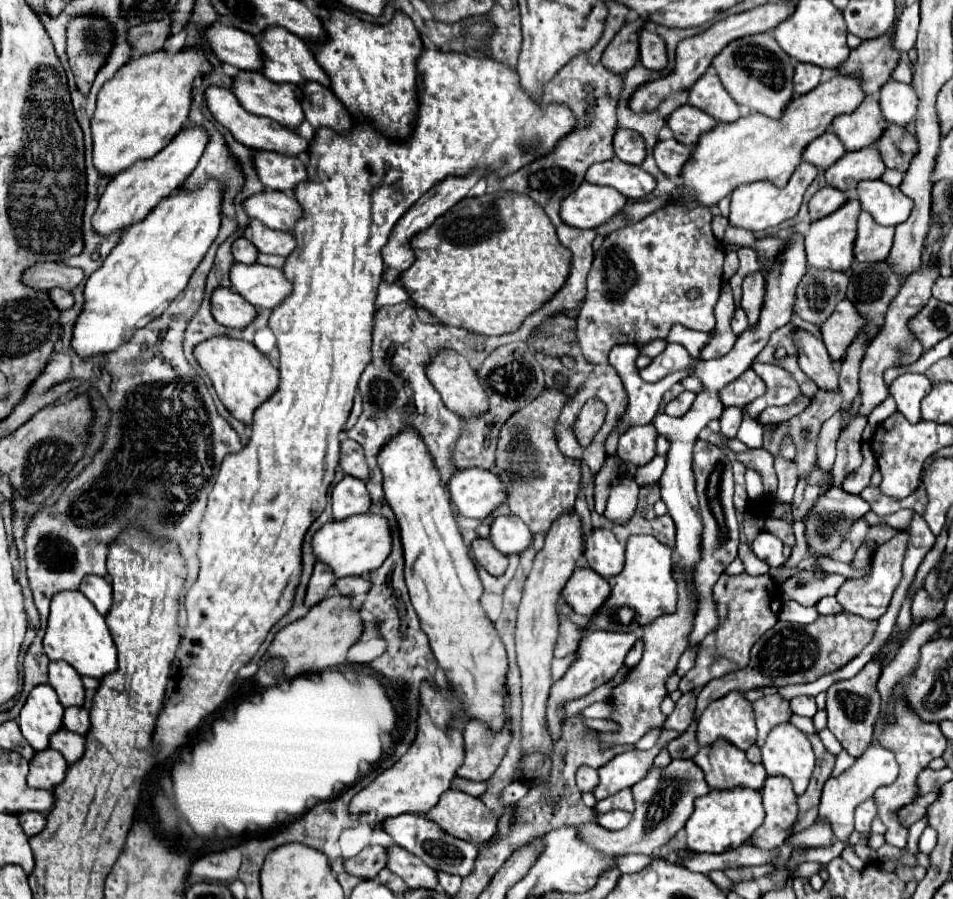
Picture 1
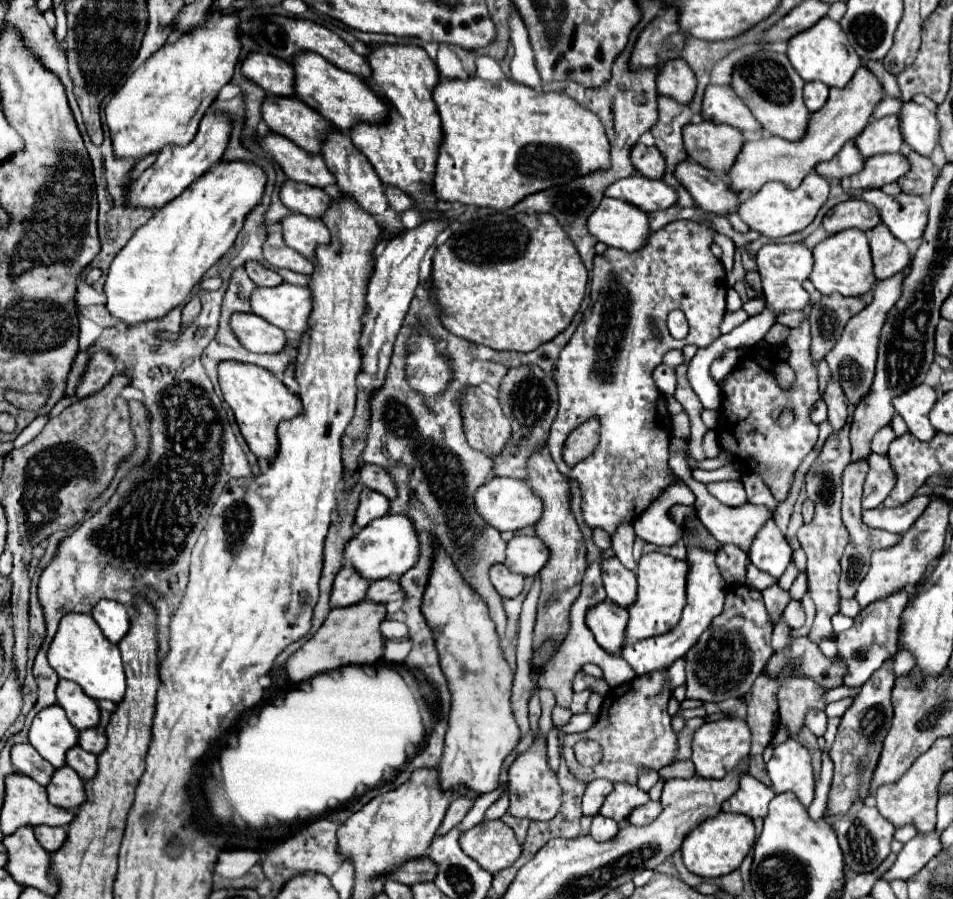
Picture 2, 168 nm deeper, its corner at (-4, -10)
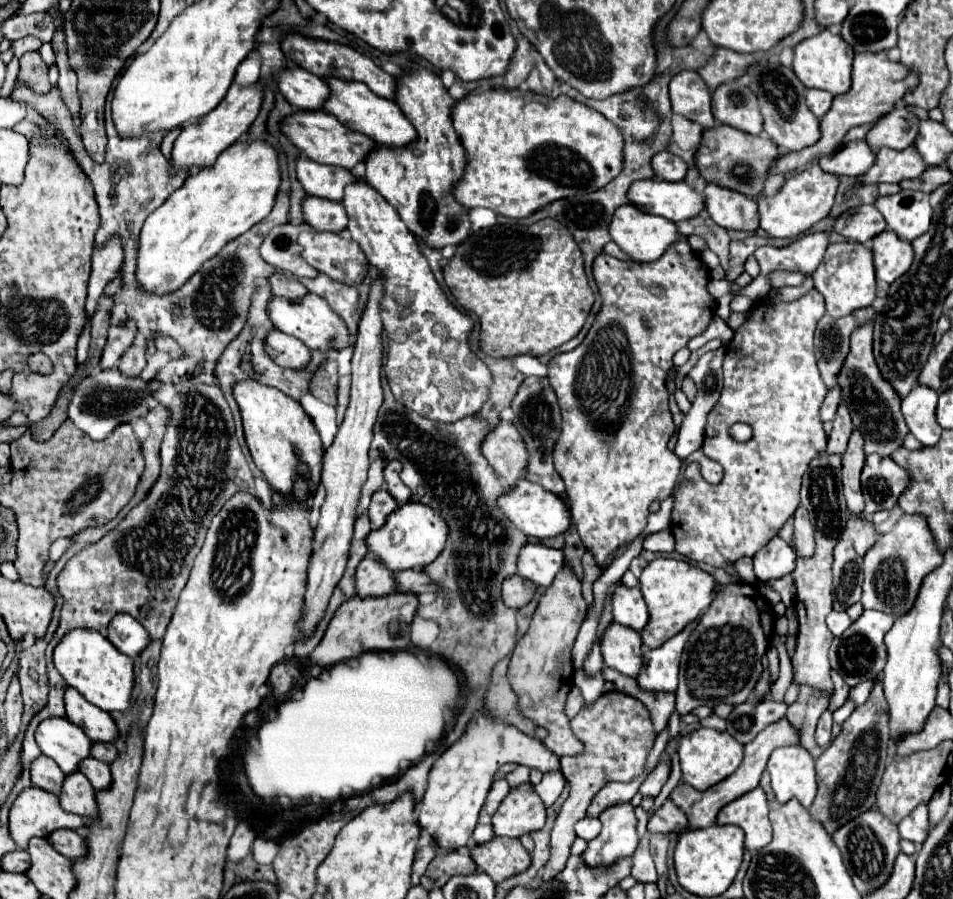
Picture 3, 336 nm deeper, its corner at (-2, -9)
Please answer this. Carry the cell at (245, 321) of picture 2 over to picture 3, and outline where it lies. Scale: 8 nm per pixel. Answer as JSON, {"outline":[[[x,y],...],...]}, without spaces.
{"outline":[[[276,328],[266,334],[266,354],[270,354],[270,358],[284,368],[302,368],[310,360],[310,350],[304,346],[304,342]]]}

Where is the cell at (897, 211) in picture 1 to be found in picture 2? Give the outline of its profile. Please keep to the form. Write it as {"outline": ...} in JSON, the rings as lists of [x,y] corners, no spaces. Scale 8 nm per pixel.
{"outline":[[[868,189],[864,191],[862,199],[880,211],[884,225],[902,243],[912,243],[922,237],[928,223],[928,207],[922,197],[906,193],[892,197],[880,189]]]}

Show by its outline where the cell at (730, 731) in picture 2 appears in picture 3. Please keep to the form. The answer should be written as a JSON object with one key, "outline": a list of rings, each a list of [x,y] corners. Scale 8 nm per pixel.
{"outline":[[[696,728],[690,734],[682,736],[680,740],[678,758],[682,768],[682,780],[698,790],[706,790],[724,780],[728,774],[732,774],[738,768],[738,764],[742,762],[742,752],[744,744],[730,738],[728,732],[720,732],[714,728]]]}

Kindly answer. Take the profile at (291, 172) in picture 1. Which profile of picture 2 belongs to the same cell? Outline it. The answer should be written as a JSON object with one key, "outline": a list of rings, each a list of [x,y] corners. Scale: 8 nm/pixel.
{"outline":[[[286,181],[282,185],[280,199],[294,213],[300,213],[300,215],[306,215],[312,219],[320,219],[332,203],[330,197],[324,193],[324,189],[308,187],[308,185],[296,183],[296,181]]]}

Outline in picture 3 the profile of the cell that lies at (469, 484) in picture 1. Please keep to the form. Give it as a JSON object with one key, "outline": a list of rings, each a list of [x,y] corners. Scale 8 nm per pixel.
{"outline":[[[518,480],[516,486],[512,486],[506,494],[498,496],[498,508],[506,514],[506,518],[510,518],[510,522],[514,526],[518,526],[518,530],[522,530],[526,536],[536,536],[536,538],[550,538],[556,534],[562,534],[568,530],[570,526],[570,512],[566,508],[566,504],[562,502],[562,498],[558,494],[552,494],[548,490],[544,490],[538,484],[532,484],[528,480]]]}

